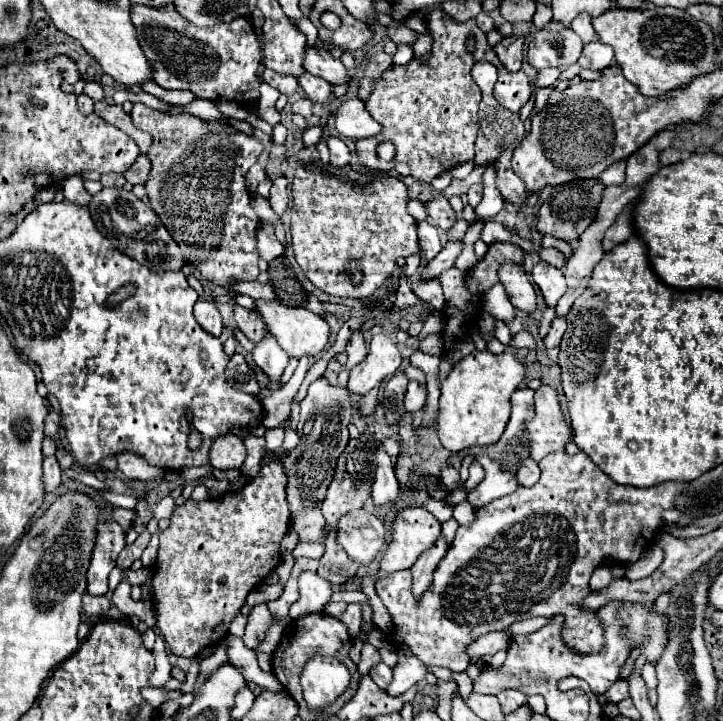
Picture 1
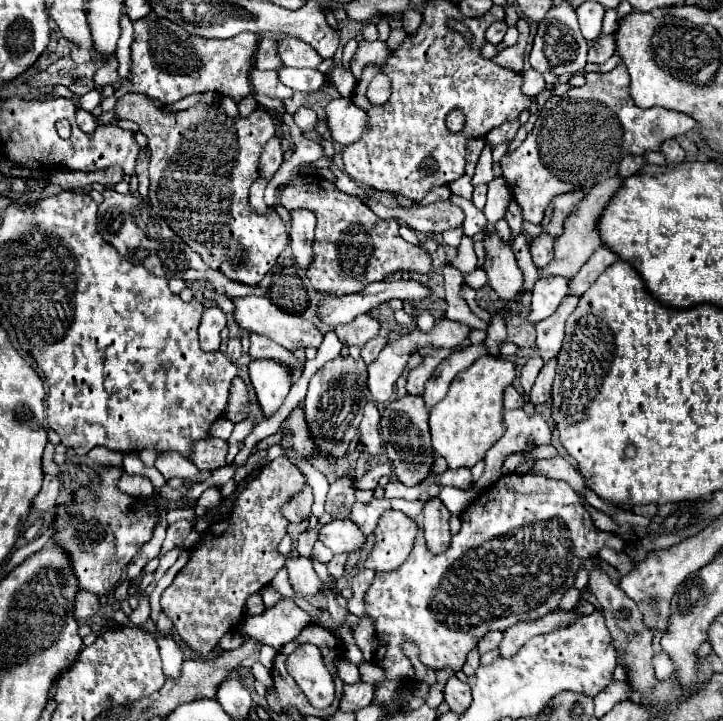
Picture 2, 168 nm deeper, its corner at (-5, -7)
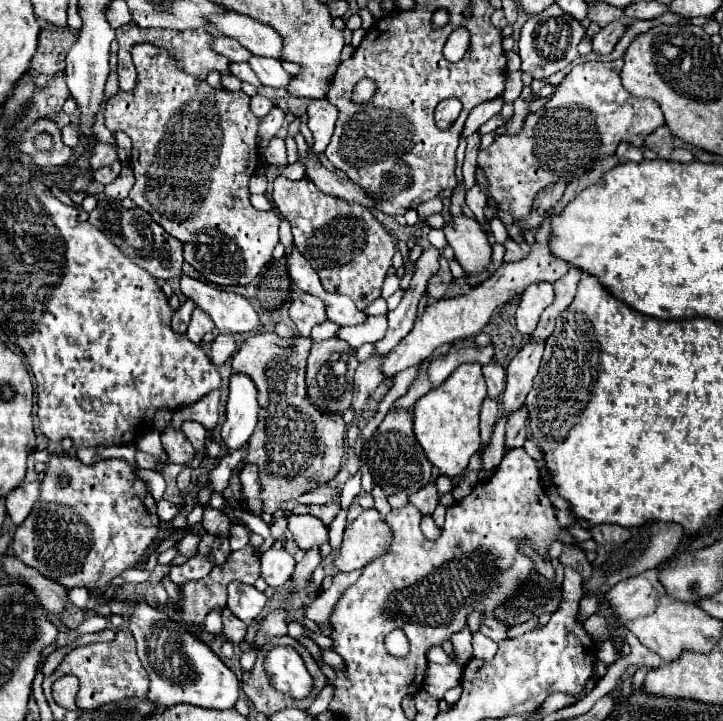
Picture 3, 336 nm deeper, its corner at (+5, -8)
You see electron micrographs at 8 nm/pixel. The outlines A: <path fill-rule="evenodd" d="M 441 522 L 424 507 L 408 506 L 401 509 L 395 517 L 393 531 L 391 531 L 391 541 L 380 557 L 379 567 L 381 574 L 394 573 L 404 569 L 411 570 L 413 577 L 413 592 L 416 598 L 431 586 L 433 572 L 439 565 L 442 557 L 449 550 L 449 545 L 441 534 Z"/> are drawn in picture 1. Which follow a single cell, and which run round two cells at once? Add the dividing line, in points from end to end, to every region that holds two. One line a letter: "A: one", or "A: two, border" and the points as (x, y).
A: two, border (440, 533), (432, 544), (414, 561), (410, 567), (411, 569)

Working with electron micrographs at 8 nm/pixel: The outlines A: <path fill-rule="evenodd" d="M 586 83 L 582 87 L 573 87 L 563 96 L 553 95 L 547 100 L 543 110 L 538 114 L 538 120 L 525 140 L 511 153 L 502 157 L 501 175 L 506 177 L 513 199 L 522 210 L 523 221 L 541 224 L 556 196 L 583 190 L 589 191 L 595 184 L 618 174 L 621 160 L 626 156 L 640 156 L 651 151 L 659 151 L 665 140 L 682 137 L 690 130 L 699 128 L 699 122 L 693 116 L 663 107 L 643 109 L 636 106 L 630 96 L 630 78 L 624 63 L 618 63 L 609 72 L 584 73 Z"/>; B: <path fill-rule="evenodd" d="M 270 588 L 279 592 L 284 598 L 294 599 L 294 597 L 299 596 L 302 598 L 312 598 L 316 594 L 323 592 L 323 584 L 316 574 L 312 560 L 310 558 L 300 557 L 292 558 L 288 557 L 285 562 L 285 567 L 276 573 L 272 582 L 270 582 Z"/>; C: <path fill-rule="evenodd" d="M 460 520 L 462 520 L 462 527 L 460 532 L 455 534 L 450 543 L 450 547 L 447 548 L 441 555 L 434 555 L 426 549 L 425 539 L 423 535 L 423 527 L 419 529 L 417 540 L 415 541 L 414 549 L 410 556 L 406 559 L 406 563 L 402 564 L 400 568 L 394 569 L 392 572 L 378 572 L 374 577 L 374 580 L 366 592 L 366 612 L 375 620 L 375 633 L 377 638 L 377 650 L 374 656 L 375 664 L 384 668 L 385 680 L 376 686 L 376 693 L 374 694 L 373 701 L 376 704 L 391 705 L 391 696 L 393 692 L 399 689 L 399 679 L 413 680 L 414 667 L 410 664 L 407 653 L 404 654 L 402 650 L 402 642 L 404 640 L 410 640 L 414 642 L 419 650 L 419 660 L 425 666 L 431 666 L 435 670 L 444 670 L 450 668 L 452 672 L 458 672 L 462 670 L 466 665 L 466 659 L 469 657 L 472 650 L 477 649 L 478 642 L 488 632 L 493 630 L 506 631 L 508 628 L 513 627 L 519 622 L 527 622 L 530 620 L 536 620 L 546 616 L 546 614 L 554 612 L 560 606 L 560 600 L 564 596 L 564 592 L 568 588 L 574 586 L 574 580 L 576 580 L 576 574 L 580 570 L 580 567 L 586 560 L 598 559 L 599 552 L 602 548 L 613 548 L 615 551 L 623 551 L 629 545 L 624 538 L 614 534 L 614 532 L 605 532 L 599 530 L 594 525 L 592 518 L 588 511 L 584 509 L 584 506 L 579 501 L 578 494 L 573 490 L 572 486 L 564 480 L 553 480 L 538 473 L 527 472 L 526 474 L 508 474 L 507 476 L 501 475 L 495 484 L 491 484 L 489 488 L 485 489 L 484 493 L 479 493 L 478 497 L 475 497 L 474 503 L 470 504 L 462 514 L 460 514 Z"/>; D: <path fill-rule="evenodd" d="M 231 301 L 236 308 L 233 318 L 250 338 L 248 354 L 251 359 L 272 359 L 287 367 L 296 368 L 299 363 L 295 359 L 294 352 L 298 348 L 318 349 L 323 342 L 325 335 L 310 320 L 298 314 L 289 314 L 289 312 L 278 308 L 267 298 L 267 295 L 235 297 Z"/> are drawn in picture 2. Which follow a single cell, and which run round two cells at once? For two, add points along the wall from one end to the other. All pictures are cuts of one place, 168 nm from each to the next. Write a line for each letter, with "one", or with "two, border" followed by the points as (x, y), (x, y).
A: one
B: two, border (286, 567), (289, 584), (296, 595)
C: one
D: two, border (248, 333), (254, 331), (261, 334), (293, 353)

